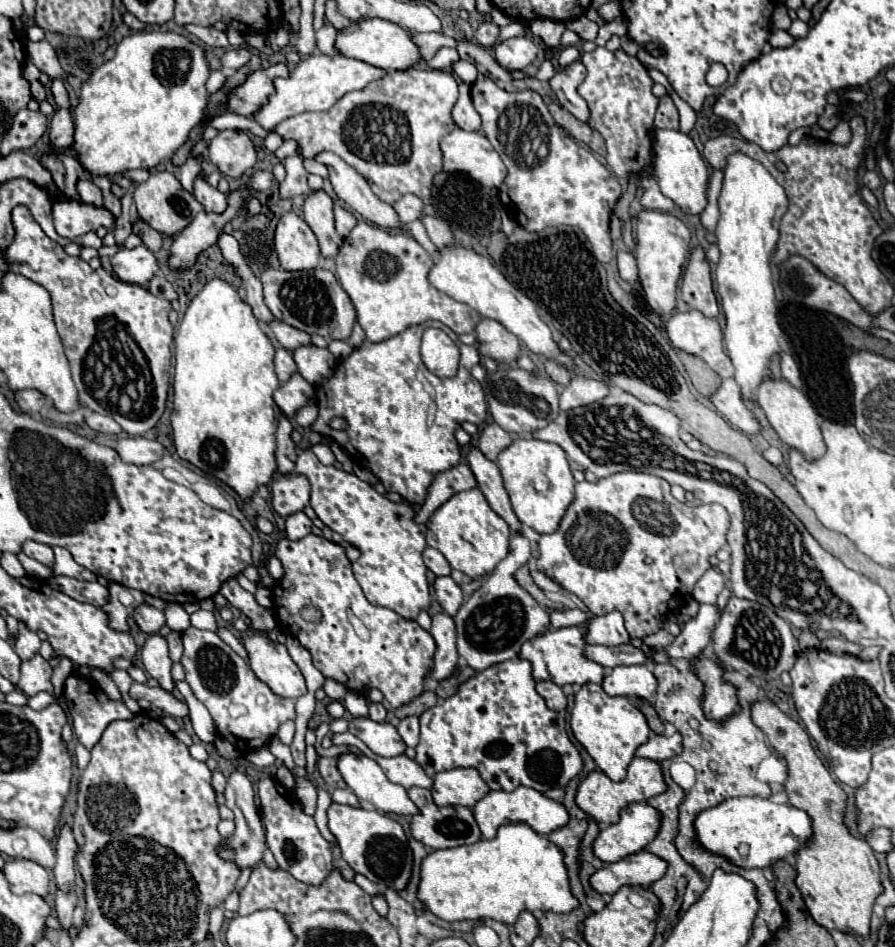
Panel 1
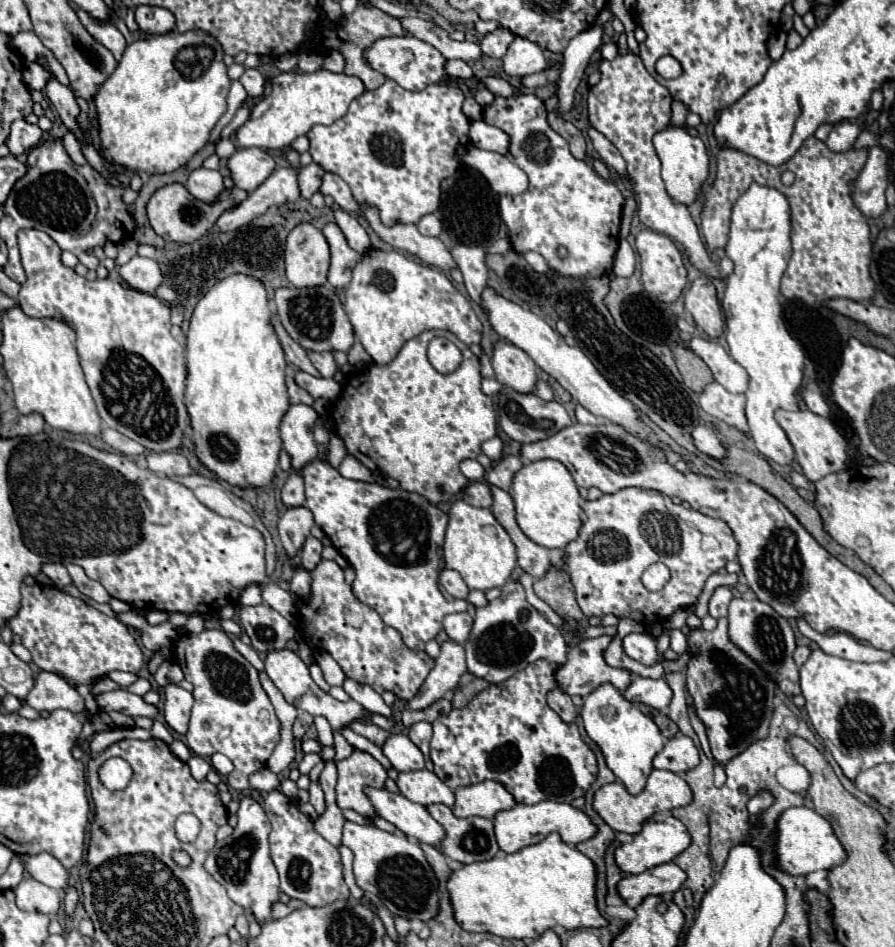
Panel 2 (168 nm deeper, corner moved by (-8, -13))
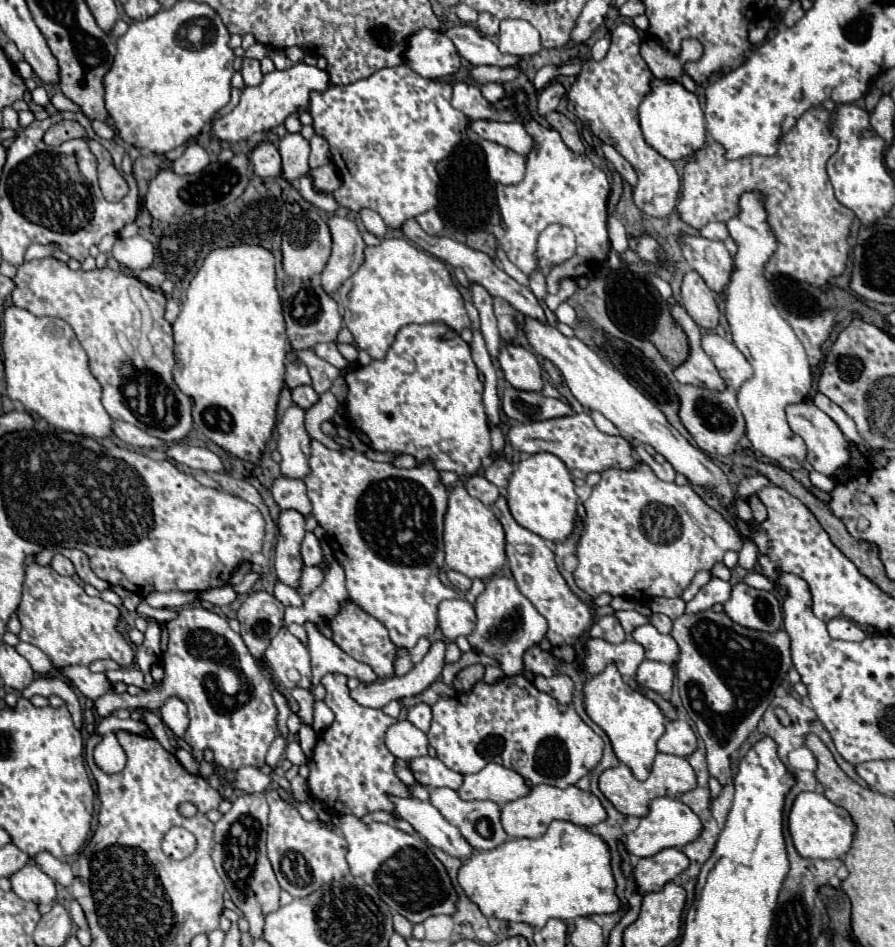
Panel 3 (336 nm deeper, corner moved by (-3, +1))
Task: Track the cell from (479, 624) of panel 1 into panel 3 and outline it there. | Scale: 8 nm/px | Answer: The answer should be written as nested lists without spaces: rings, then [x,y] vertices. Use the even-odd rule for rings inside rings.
[[[491,577],[485,581],[485,591],[475,601],[477,623],[475,631],[467,635],[471,647],[483,655],[493,657],[505,675],[523,673],[525,677],[533,677],[523,671],[523,653],[537,645],[549,631],[547,619],[531,605],[531,601],[517,589],[517,583],[511,577]]]

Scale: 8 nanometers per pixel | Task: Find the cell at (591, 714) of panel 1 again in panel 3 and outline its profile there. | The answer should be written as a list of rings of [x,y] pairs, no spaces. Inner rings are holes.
[[[607,665],[603,673],[589,677],[585,681],[583,693],[585,693],[585,713],[607,733],[617,759],[631,769],[637,781],[645,781],[651,771],[651,763],[657,755],[655,743],[665,733],[665,717],[661,709],[645,695],[631,689],[621,679],[615,665]]]

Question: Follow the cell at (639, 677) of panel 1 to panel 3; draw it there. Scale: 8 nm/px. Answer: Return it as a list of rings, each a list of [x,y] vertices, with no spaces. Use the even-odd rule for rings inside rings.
[[[645,659],[639,669],[637,669],[637,683],[645,689],[651,689],[655,693],[669,693],[673,687],[673,669],[667,663],[659,663],[659,661],[649,661]]]

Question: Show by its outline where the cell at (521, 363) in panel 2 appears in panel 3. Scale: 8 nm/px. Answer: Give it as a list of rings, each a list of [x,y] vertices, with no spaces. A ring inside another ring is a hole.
[[[505,343],[499,351],[499,363],[505,379],[515,389],[533,389],[533,391],[543,389],[539,361],[529,349],[517,343]]]

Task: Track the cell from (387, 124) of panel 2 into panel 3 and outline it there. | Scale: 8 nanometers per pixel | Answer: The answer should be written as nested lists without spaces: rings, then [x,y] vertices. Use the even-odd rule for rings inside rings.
[[[407,65],[381,69],[351,85],[333,85],[325,93],[311,93],[309,113],[313,117],[315,133],[329,143],[333,165],[341,173],[341,186],[330,195],[339,205],[355,213],[361,207],[377,211],[387,227],[393,229],[438,205],[436,164],[445,159],[461,139],[465,139],[469,123],[461,111],[451,107],[451,85],[447,81],[425,79],[413,73]]]

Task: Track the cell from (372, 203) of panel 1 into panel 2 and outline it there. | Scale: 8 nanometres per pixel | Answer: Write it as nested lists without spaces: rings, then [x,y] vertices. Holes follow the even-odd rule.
[[[362,207],[362,213],[366,217],[366,221],[370,223],[370,227],[376,231],[376,235],[390,243],[394,249],[400,251],[408,251],[412,255],[416,255],[418,259],[422,259],[428,265],[434,265],[442,271],[450,271],[456,269],[458,265],[454,263],[454,257],[450,255],[450,251],[446,249],[446,245],[436,239],[436,237],[426,237],[422,235],[416,225],[394,225],[394,227],[386,227],[380,223],[378,211],[374,207]]]

